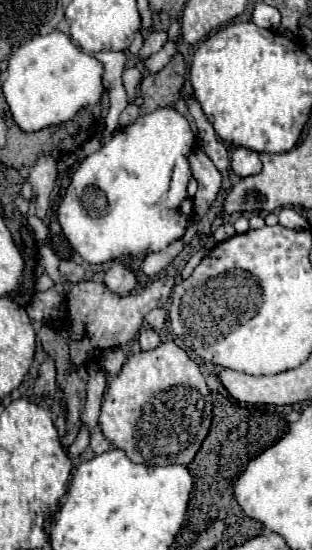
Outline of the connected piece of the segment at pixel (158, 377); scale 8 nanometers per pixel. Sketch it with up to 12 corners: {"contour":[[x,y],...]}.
{"contour":[[173,341],[129,357],[99,429],[135,463],[189,465],[211,427]]}

